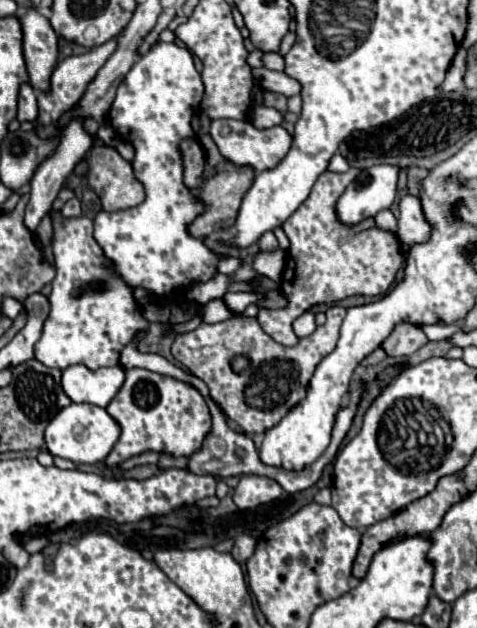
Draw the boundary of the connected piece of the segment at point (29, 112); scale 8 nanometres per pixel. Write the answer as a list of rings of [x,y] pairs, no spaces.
[[[23,84],[21,92],[19,92],[19,114],[17,114],[17,120],[19,122],[35,122],[37,116],[39,116],[37,92],[33,90],[31,84]]]

